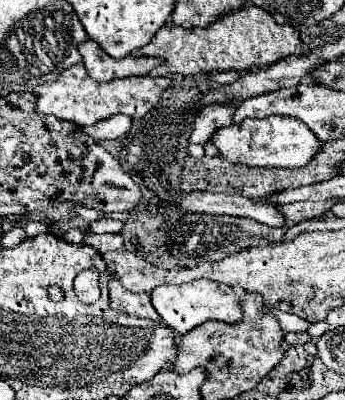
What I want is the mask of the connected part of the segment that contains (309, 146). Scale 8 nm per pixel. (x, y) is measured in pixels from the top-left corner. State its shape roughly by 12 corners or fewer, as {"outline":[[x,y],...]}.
{"outline":[[287,116],[217,128],[231,164],[301,168],[321,142]]}

